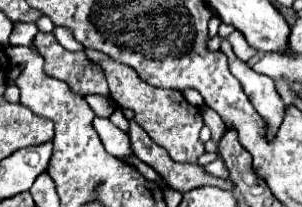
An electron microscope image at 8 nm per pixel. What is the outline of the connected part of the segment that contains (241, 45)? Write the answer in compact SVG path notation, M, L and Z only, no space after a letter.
M234 30L232 36L230 36L228 40L232 42L232 50L234 50L234 54L236 54L240 60L244 60L244 62L248 62L252 56L258 54L254 48L248 46L248 42L244 40L244 36L242 36L238 30Z

